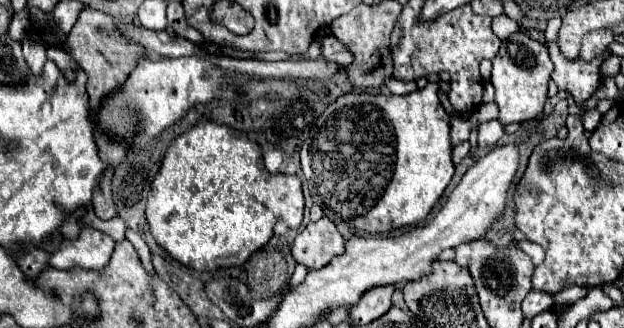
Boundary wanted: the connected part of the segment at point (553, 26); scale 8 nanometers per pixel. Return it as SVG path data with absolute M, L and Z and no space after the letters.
M561 16L554 17L547 22L547 27L545 30L545 36L547 37L548 42L552 42L558 37L558 31L562 24Z

